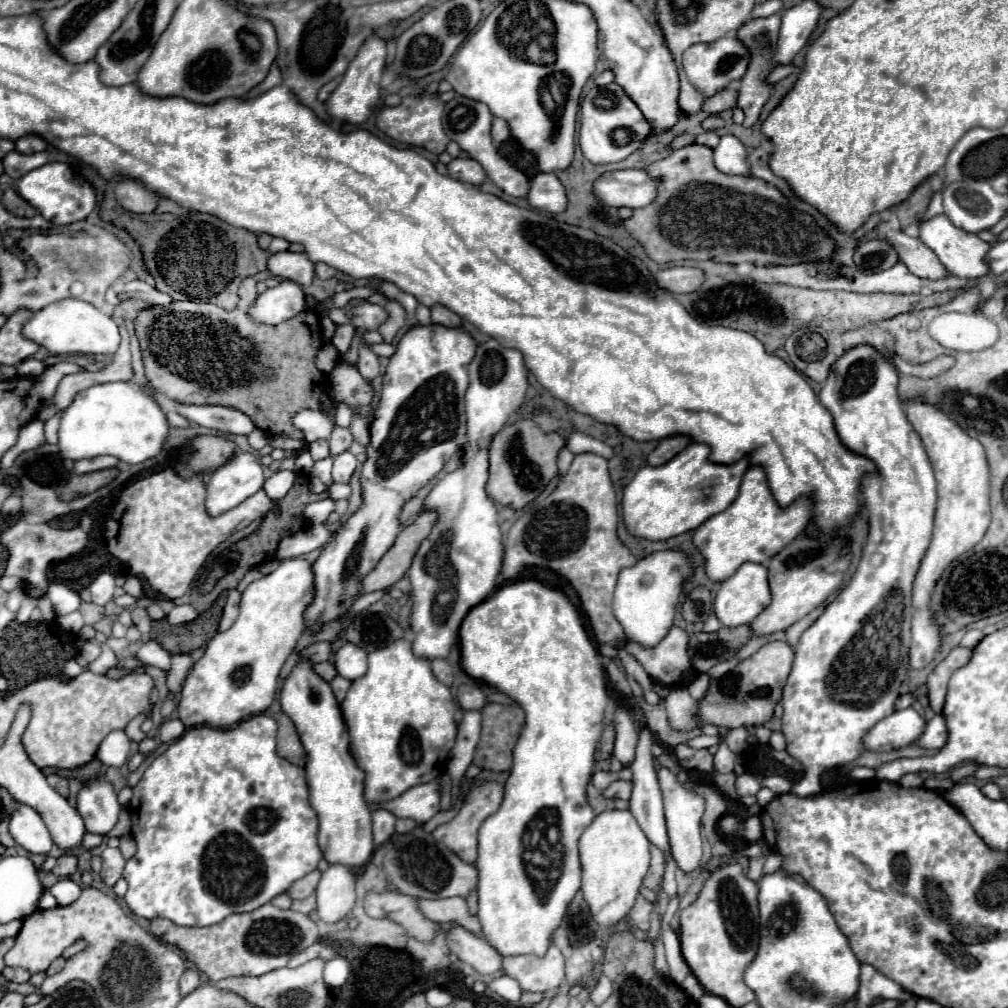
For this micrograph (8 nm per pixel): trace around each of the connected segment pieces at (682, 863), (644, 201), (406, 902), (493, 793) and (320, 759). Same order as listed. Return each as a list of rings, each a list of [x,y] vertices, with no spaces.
[[[658,771],[658,781],[664,793],[664,813],[668,825],[668,837],[672,847],[672,857],[684,873],[692,873],[702,865],[702,835],[700,835],[700,819],[704,815],[704,799],[692,791],[686,791],[678,779],[668,771]]]
[[[644,169],[610,171],[594,183],[594,193],[608,207],[646,207],[658,195],[660,179],[650,177]]]
[[[394,891],[368,893],[364,901],[366,913],[370,917],[386,917],[404,927],[406,935],[420,943],[432,943],[438,931],[446,931],[444,925],[430,921],[418,907],[418,899],[408,895],[398,895]]]
[[[486,781],[478,787],[474,787],[468,795],[466,795],[466,801],[462,805],[462,809],[458,811],[458,815],[450,821],[450,823],[444,823],[440,827],[434,829],[434,839],[438,839],[440,843],[444,843],[450,851],[454,851],[462,861],[466,863],[476,863],[476,857],[478,857],[478,851],[476,851],[476,837],[478,837],[478,829],[482,825],[482,821],[486,817],[490,817],[492,813],[496,813],[500,809],[504,801],[504,787],[500,783],[494,783],[494,781]]]
[[[298,659],[290,675],[284,679],[280,703],[282,711],[294,721],[308,755],[306,781],[310,789],[310,805],[320,821],[320,851],[330,865],[338,863],[358,873],[368,865],[374,853],[372,811],[364,801],[364,771],[350,755],[350,737],[332,687],[314,671],[312,661]]]

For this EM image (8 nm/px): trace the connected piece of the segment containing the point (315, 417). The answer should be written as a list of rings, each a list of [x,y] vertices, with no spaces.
[[[312,409],[300,411],[294,417],[294,425],[304,431],[304,441],[306,443],[312,443],[312,441],[318,441],[318,439],[326,441],[326,439],[330,439],[332,429],[334,429],[332,419],[328,419],[320,411],[312,411]]]

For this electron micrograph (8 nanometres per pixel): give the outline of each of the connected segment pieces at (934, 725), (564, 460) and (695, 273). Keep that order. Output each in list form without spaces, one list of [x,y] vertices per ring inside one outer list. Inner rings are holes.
[[[936,715],[934,719],[928,721],[928,727],[924,731],[924,735],[920,737],[920,747],[924,749],[942,749],[948,741],[948,729],[946,729],[946,721],[942,715]]]
[[[564,447],[560,451],[560,457],[558,457],[558,477],[564,477],[568,473],[570,465],[572,465],[572,459],[574,459],[574,455],[568,451],[568,447]]]
[[[668,267],[654,275],[660,289],[670,293],[690,293],[702,285],[702,271],[696,267]]]

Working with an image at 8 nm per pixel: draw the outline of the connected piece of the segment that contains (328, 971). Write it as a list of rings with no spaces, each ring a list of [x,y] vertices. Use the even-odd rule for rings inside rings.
[[[336,957],[336,959],[332,959],[332,961],[326,963],[326,967],[324,967],[324,981],[330,987],[340,987],[346,981],[348,971],[350,971],[348,961],[342,959],[342,957]]]

